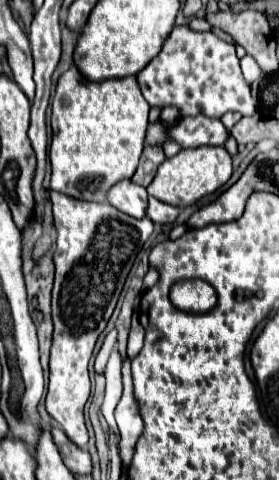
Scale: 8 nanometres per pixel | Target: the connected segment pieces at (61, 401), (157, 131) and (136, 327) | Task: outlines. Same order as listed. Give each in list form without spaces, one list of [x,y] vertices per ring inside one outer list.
[[[50,192],[50,198],[58,240],[54,252],[56,280],[52,290],[54,342],[50,350],[46,410],[74,444],[86,448],[88,430],[82,410],[90,396],[88,362],[98,336],[112,316],[136,254],[152,234],[152,220],[132,218],[108,202],[82,202],[72,196],[62,196],[60,192]]]
[[[186,116],[174,126],[164,126],[160,120],[150,122],[146,130],[146,144],[164,146],[168,140],[180,144],[182,148],[198,146],[222,146],[228,138],[228,130],[220,120],[208,116]]]
[[[134,314],[132,318],[132,330],[130,330],[130,338],[128,338],[128,358],[134,360],[142,348],[142,340],[144,340],[144,328],[138,322],[138,316]]]

